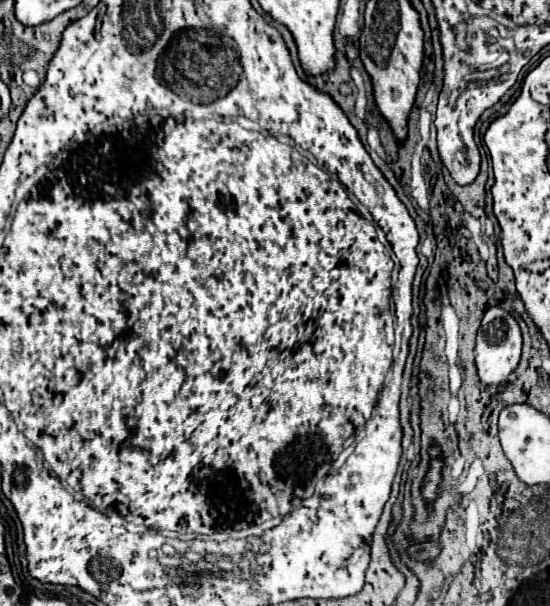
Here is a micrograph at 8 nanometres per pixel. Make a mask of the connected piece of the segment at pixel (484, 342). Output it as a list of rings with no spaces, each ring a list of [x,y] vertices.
[[[501,306],[489,308],[483,316],[483,322],[477,334],[477,348],[475,348],[475,364],[477,364],[481,382],[491,386],[501,386],[503,382],[509,380],[509,376],[517,368],[519,358],[521,358],[521,328],[517,320]]]

